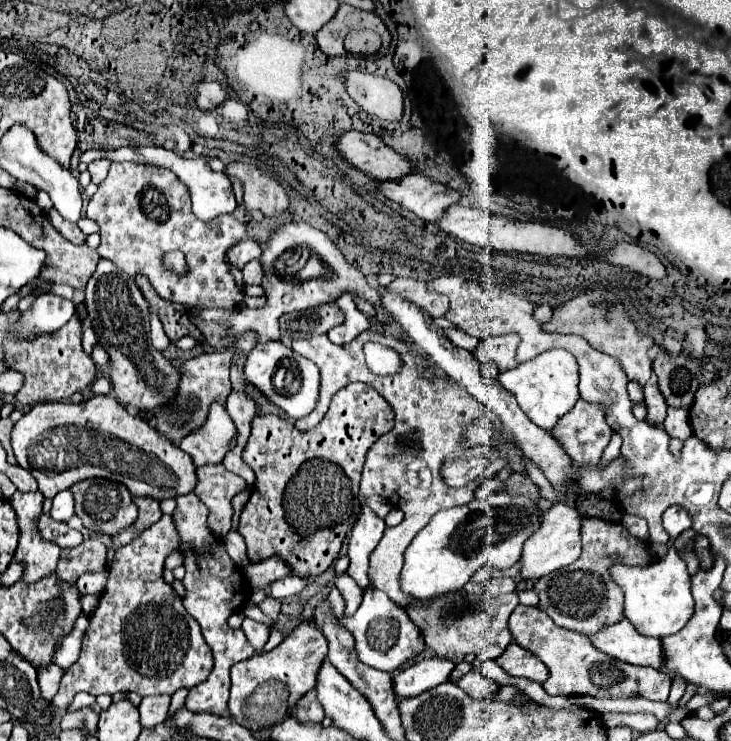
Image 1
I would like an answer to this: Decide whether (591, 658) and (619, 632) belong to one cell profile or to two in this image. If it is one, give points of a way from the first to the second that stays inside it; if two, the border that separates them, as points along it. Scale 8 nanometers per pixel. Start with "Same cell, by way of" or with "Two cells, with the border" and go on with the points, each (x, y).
Two cells, with the border (587, 636), (590, 643), (598, 651), (609, 655), (612, 659), (618, 659), (618, 661), (635, 666)

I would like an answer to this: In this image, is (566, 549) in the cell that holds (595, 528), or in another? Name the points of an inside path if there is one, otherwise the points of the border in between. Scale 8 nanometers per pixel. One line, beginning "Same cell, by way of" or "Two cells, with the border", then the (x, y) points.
Two cells, with the border (535, 582), (542, 577), (547, 577), (554, 571), (561, 570), (561, 568), (570, 565), (570, 563), (574, 563), (581, 555), (582, 518)

